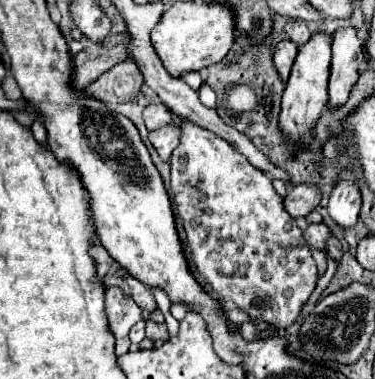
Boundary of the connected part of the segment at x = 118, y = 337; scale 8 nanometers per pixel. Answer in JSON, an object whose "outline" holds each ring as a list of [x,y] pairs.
{"outline":[[[117,287],[105,291],[105,313],[109,321],[109,331],[115,337],[115,355],[121,356],[129,351],[129,329],[141,319],[141,309],[137,303],[121,293]]]}

